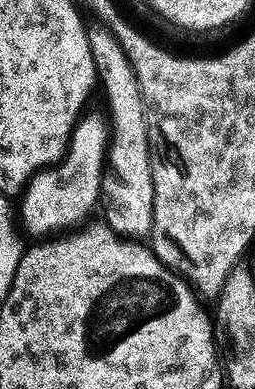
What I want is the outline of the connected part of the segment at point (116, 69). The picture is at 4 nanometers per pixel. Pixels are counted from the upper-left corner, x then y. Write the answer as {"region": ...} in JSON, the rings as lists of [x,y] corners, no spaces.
{"region":[[[101,25],[91,26],[89,32],[100,87],[101,90],[106,90],[106,103],[110,106],[108,123],[112,128],[100,200],[104,211],[106,207],[104,219],[122,238],[142,241],[153,232],[156,205],[156,189],[152,177],[152,127],[148,122],[146,98],[143,97],[140,81],[114,34]]]}

